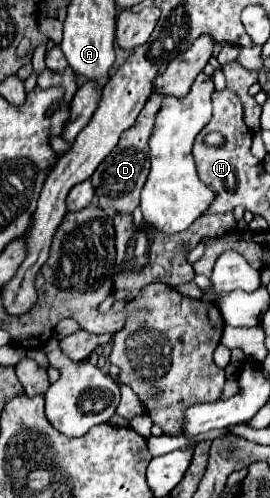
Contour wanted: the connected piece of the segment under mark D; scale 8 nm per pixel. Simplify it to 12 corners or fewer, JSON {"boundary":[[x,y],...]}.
{"boundary":[[164,94],[92,174],[98,208],[132,214],[150,170],[148,136]]}

